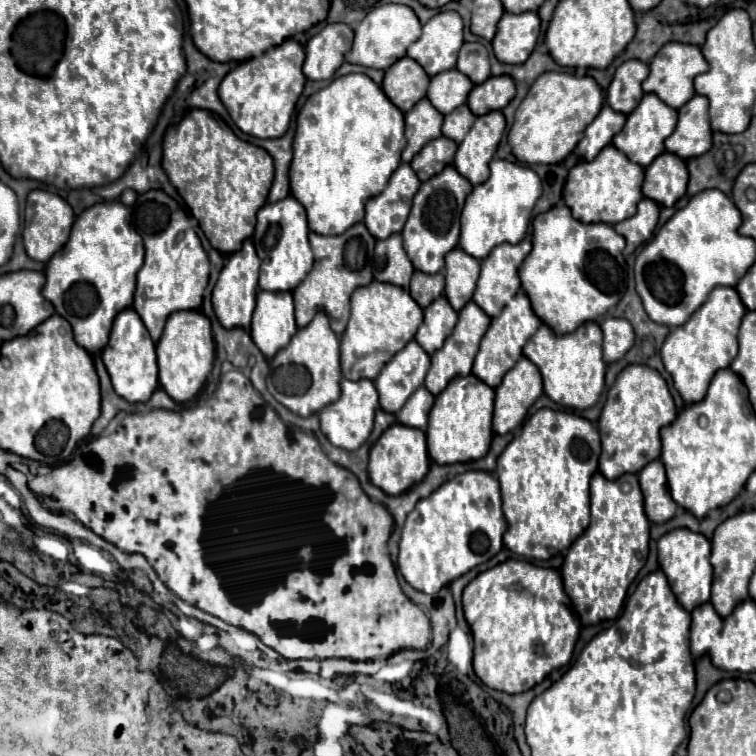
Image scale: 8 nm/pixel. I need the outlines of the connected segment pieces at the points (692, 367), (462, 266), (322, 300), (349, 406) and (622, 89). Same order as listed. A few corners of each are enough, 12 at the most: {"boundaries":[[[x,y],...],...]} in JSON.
{"boundaries":[[[716,287],[660,353],[686,405],[738,355],[746,307]],[[446,255],[444,297],[460,311],[472,299],[480,261]],[[364,223],[310,233],[314,267],[294,293],[295,321],[324,311],[342,335],[350,295],[372,281]],[[342,379],[338,401],[318,413],[334,447],[354,451],[370,437],[378,391]],[[626,61],[608,87],[608,105],[632,113],[642,101],[648,65]]]}

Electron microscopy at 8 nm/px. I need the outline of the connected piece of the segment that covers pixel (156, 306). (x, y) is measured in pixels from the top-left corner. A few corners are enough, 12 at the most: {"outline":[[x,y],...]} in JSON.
{"outline":[[138,195],[146,249],[134,311],[156,343],[170,313],[200,309],[210,261],[188,213]]}

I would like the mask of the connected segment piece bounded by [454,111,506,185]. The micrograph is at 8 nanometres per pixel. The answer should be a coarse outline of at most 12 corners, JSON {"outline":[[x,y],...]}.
{"outline":[[500,111],[478,117],[458,145],[454,167],[472,185],[488,163],[504,129]]}

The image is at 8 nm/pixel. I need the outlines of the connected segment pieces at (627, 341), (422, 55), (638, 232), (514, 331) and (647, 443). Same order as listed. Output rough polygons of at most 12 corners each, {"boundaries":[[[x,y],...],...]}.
{"boundaries":[[[606,317],[604,361],[614,363],[634,345],[626,319]],[[456,11],[434,15],[408,57],[430,77],[454,69],[464,43]],[[638,203],[634,217],[614,225],[626,239],[624,255],[650,241],[658,225],[658,205]],[[520,291],[492,319],[472,373],[496,389],[540,319]],[[628,365],[598,419],[600,473],[616,481],[660,457],[676,417],[666,381]]]}

